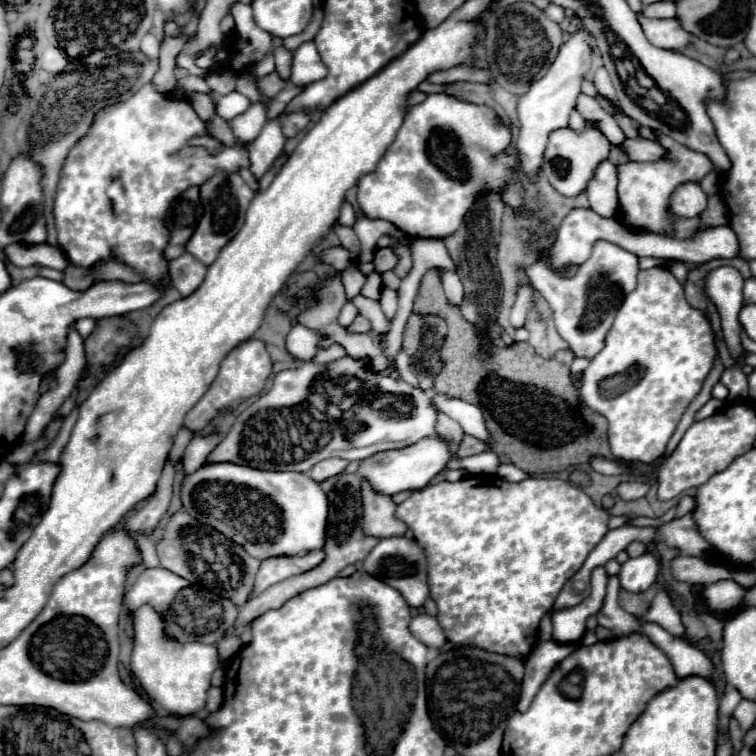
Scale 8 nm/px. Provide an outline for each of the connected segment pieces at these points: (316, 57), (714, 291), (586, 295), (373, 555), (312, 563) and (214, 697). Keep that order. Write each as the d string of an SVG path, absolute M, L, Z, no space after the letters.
M304 42L292 56L290 82L298 84L298 86L306 86L316 80L322 80L326 74L328 74L328 70L320 60L320 54L318 54L314 42Z
M720 266L706 274L706 294L712 298L712 302L720 312L724 340L732 358L738 358L742 354L740 322L738 322L738 314L744 304L742 284L744 278L732 266Z
M606 240L594 244L592 256L584 264L580 264L576 274L570 278L548 270L540 262L534 262L526 268L526 274L530 276L534 288L544 296L552 310L558 334L568 342L576 356L588 358L594 358L600 348L604 348L604 340L612 328L616 308L620 308L626 294L636 288L638 272L638 256Z
M404 536L382 538L374 546L374 550L366 556L366 560L362 562L362 568L364 568L364 572L378 578L380 582L396 588L404 596L408 606L418 608L430 596L428 580L426 580L426 556L424 556L424 550L420 548L420 544L416 540L408 540Z
M314 550L300 558L278 556L278 558L264 560L260 564L260 570L256 576L256 586L254 586L254 592L250 598L258 596L262 590L266 590L272 584L286 580L288 576L296 576L300 572L308 572L308 568L316 568L316 564L320 564L320 560L324 560L324 550Z
M210 688L206 710L208 710L208 712L214 712L214 710L218 710L220 706L222 706L222 688Z

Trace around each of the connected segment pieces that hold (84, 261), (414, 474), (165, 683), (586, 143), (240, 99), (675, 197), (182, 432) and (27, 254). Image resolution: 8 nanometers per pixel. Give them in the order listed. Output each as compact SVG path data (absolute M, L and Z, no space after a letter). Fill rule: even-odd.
M144 84L134 96L118 106L106 110L88 130L88 134L72 148L64 168L60 172L60 182L54 198L54 222L58 232L58 242L74 266L92 268L100 260L116 258L118 262L136 270L144 280L160 284L168 274L168 260L164 258L164 248L168 244L166 212L170 202L180 196L190 186L200 186L204 180L212 178L216 172L238 172L250 166L248 148L244 142L236 140L234 146L220 144L218 154L210 154L204 146L192 146L190 140L206 136L206 122L196 114L186 98L174 98L174 94L162 94L154 84ZM112 176L122 182L122 188L130 200L130 210L122 214L112 212L112 202L106 196L106 188L112 184Z
M422 438L420 442L408 448L378 452L376 456L370 456L368 460L360 460L356 474L364 478L378 494L392 496L398 492L424 488L438 472L444 470L448 460L450 460L450 452L448 452L448 442L444 438Z
M142 606L134 612L134 648L130 670L140 680L152 702L160 704L170 714L196 714L206 706L206 692L214 670L224 668L218 648L206 644L180 644L166 638L164 620L152 606Z
M586 122L586 128L582 132L576 132L572 128L560 128L550 134L542 172L560 194L578 196L580 192L586 190L588 180L592 180L598 164L602 160L606 160L608 154L610 154L610 142L604 136L604 132L600 132L600 128L596 128L596 124Z
M230 92L216 102L216 114L226 122L236 118L238 114L246 112L248 108L250 108L250 100L240 92Z
M696 182L680 184L670 196L670 214L678 218L694 218L708 204L708 196Z
M182 427L178 432L173 447L168 455L172 462L179 462L182 459L186 447L191 439L192 433L187 428Z
M10 244L6 248L6 258L16 266L48 266L54 270L64 270L68 260L58 246L44 244Z

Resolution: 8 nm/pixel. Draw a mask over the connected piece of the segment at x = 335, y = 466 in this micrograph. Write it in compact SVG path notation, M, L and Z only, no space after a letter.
M328 458L328 460L322 460L320 464L316 464L308 472L308 476L316 482L322 482L322 480L334 476L334 474L340 474L346 466L348 466L348 460L344 460L344 458Z

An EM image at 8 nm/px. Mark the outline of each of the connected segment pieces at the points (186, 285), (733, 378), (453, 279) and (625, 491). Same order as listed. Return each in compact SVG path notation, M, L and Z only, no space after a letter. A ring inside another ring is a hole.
M188 252L176 260L170 260L170 286L174 286L182 296L190 296L202 284L204 276L206 266Z
M736 364L730 370L724 370L722 384L730 390L728 400L744 400L744 398L748 398L748 378L742 372L740 364Z
M444 270L442 272L442 284L444 284L444 292L446 292L448 302L454 306L460 306L464 300L464 286L462 286L458 274Z
M622 482L618 486L618 494L622 500L638 500L646 496L648 490L650 490L648 482Z

